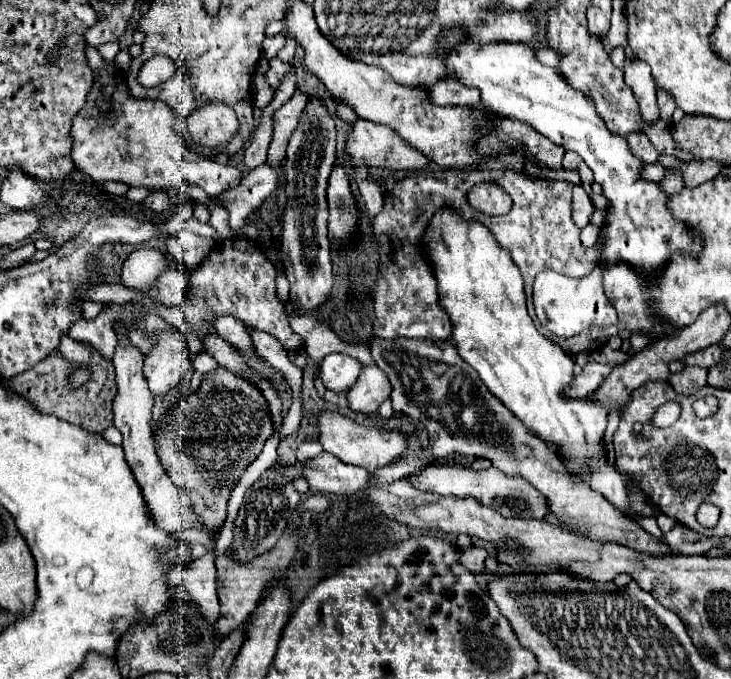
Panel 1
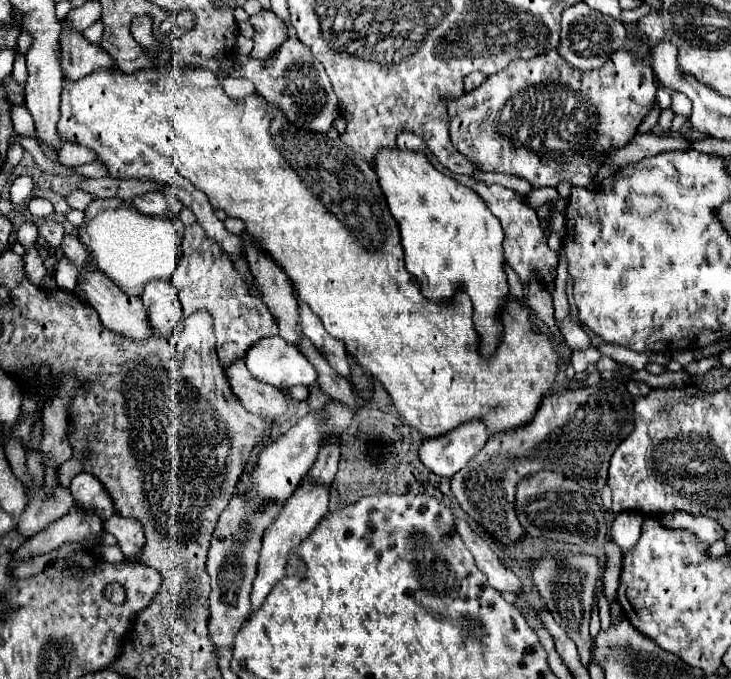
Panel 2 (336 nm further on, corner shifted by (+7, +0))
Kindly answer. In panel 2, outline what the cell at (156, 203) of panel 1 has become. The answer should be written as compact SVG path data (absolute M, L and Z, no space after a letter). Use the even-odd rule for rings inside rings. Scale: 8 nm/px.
M149 192L133 198L133 206L147 216L165 216L167 214L167 196L163 192Z

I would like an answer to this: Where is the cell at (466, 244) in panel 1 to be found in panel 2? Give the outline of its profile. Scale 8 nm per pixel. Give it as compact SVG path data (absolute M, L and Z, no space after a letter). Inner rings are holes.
M391 150L381 152L375 160L375 172L379 176L379 186L387 198L389 210L399 224L401 244L405 250L405 266L409 274L413 274L419 282L421 294L435 304L449 304L461 290L473 302L473 324L475 332L481 340L479 354L483 358L491 358L501 342L505 332L503 328L503 314L509 304L509 284L505 274L505 256L503 256L503 228L501 222L489 212L487 204L477 196L473 190L465 188L463 184L455 182L453 178L437 172L423 154L417 152L401 152Z

